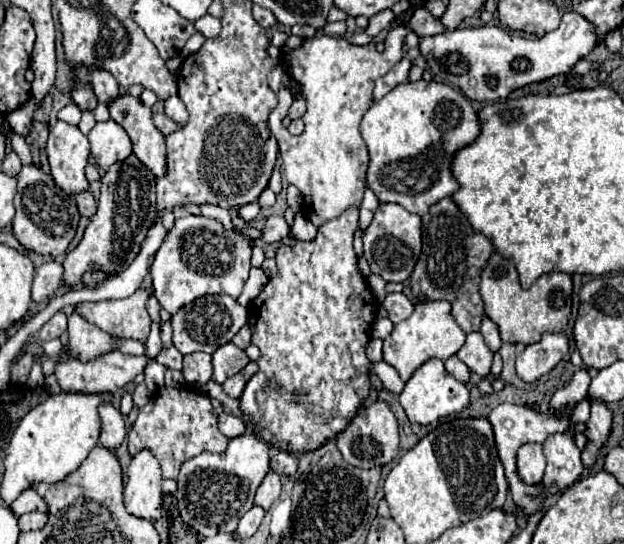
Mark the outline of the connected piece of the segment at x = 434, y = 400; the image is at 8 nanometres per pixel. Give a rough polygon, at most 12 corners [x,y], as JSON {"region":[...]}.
{"region":[[429,359],[399,403],[411,423],[429,425],[469,405],[467,385]]}

